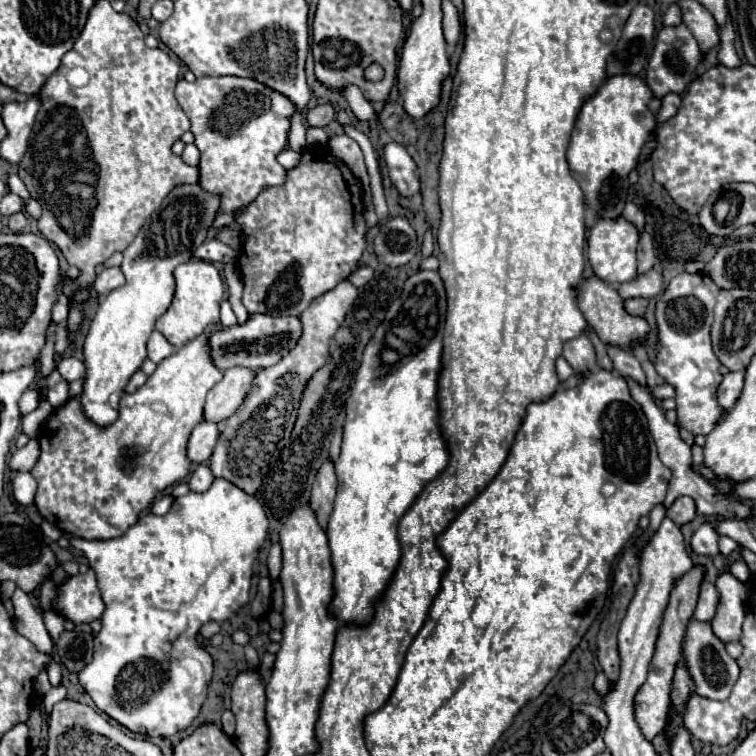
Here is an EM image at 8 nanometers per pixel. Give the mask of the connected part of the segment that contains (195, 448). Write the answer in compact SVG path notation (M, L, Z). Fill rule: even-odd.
M200 421L188 441L188 459L192 463L204 463L210 459L214 445L218 441L218 425L212 421Z

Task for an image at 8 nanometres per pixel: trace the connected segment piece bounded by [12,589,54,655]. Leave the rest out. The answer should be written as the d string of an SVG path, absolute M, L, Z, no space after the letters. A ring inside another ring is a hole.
M16 589L14 595L12 595L12 603L14 603L14 625L16 625L16 631L20 635L24 635L26 639L30 639L40 653L52 655L54 643L52 643L52 639L50 639L50 635L46 631L40 613L32 605L31 595L25 593L22 589Z

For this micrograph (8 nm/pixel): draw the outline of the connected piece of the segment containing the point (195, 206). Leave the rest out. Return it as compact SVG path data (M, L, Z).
M194 185L174 187L162 205L144 223L134 243L124 251L122 273L126 283L108 293L90 323L84 341L86 381L82 391L84 413L100 425L110 425L118 417L118 401L134 371L146 359L146 341L156 319L166 313L174 299L174 269L192 259L192 253L204 243L220 211L220 197Z

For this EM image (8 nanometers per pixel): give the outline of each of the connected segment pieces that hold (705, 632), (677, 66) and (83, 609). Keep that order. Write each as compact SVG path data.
M688 621L688 629L684 635L682 645L682 657L684 665L688 669L690 679L694 681L694 691L702 697L714 699L714 701L726 701L736 679L738 679L738 665L736 661L726 653L724 643L712 633L712 627L708 621Z
M684 25L664 27L658 33L656 47L654 47L654 53L650 57L648 71L646 71L646 85L650 87L652 95L662 99L668 93L682 93L688 87L688 83L696 77L700 59L702 59L700 47L698 47L696 39L692 37L692 33L688 31L688 27L684 27Z
M88 569L84 575L68 577L56 591L54 609L74 625L92 623L102 617L104 603L96 585L96 573Z

